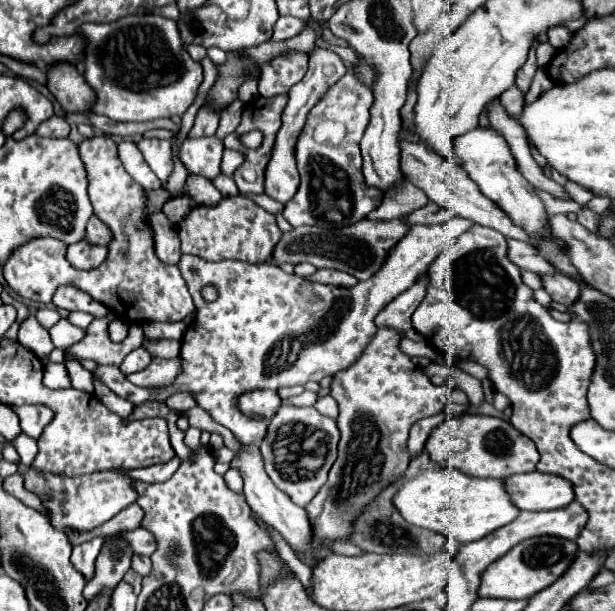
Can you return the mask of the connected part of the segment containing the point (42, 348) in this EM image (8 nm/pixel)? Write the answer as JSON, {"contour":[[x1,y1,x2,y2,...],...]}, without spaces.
{"contour":[[30,314,26,320,22,320,18,330,18,342,26,344,26,348,32,350,38,358,46,358,54,350,48,330,38,322,36,314]]}

